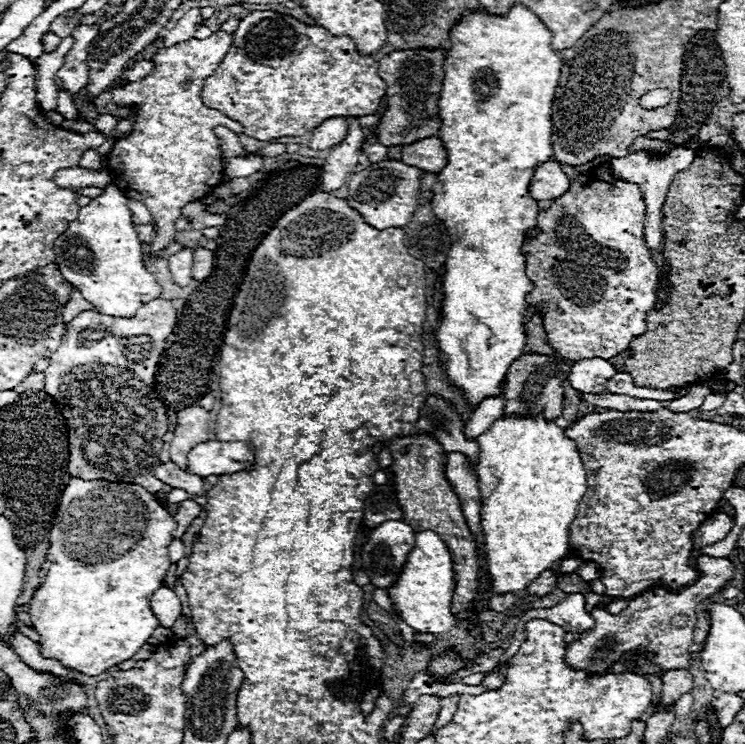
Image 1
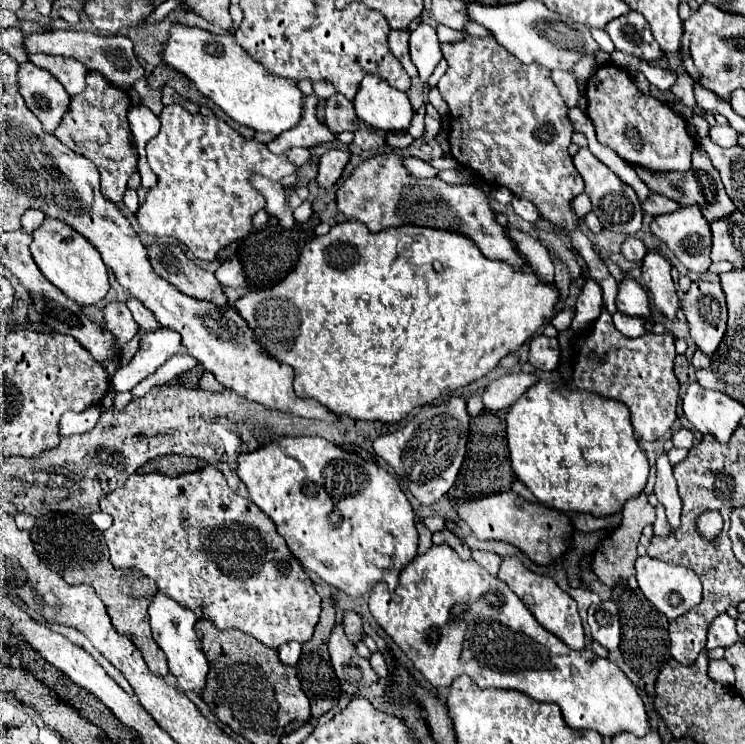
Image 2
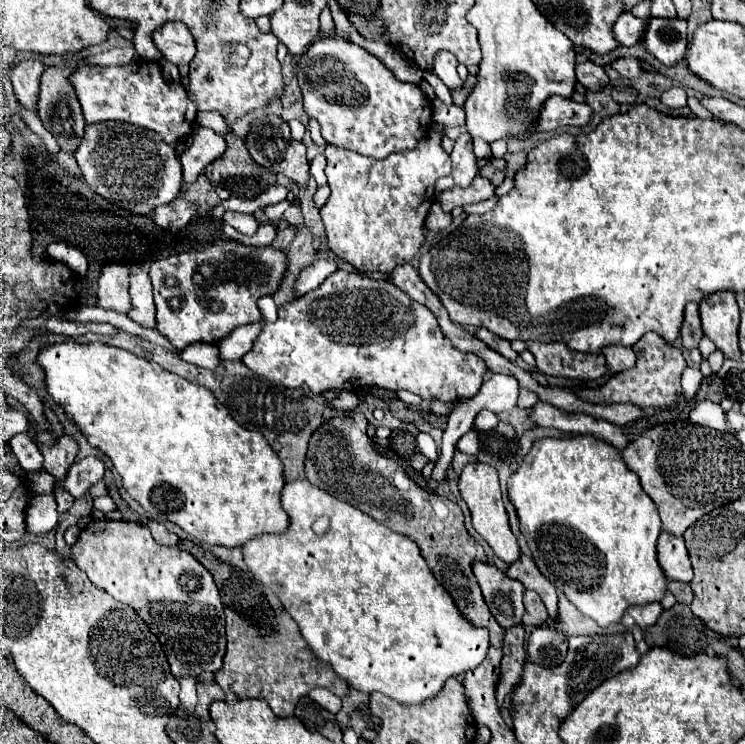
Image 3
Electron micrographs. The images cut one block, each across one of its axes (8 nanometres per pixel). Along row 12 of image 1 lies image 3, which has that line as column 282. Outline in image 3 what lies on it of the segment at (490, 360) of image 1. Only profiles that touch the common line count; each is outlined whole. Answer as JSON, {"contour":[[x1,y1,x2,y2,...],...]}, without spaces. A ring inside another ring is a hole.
{"contour":[[64,342,64,344,54,344,54,346,46,346,40,356,38,356,38,364,46,370,46,384,48,384,48,392,50,396,64,406,66,410,66,416,70,420,74,420,82,434,88,438,88,442,94,446,94,448,100,448,106,456,110,456,110,460,114,462,118,474,122,476,124,480,124,488,126,492,152,516,156,518,168,518,172,524,180,526,184,532,192,534,194,538,206,542,206,544,216,544,216,546,226,546,226,548,234,548,234,546,242,546,244,542,260,536,260,534,282,534,288,530,288,514,284,512,282,504,280,504,280,492,284,488,284,466,278,458,278,454,270,448,270,444,266,442,266,438,260,434,260,432,252,432,252,430,246,430,242,428,228,412,226,408,216,400,216,396,198,386,198,384,192,384,172,372,168,372,166,368,154,364,154,362,148,362,144,358,138,358,134,356,132,352,128,350,120,350,120,348,112,348,112,346,106,346,106,344,100,344,100,342,94,342,94,344,74,344,74,342]]}

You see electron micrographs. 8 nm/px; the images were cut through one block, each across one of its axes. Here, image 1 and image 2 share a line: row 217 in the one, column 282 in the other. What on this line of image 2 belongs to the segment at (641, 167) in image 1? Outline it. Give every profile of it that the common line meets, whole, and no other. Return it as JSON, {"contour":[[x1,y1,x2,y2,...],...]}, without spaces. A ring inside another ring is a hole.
{"contour":[[288,642,288,644,284,644,284,646,278,650,278,654,280,654,280,660,282,660,284,664,296,666,296,664,298,664,298,658,300,658,300,650,302,650,302,646,300,646,298,642]]}

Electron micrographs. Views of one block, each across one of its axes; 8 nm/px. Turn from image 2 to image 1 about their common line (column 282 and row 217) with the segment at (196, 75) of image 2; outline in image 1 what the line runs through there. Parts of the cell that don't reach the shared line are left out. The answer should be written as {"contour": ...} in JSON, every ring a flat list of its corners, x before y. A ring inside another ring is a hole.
{"contour":[[108,186,108,190,100,196,100,198,94,198,86,208,80,208,80,214,78,214,78,220,72,222,68,226,68,230,62,234,62,238,56,240,56,246,62,248,60,254,64,254,62,258,56,258,56,266,58,270,62,272,62,276,82,292,82,296,94,306,96,312,100,314,108,314,108,316,124,316,124,318,132,318,136,316,138,308,148,304,150,300,156,300,160,298,160,284,156,282,156,278,146,270,146,264,144,264,144,254,142,254,142,242,138,240,138,234,134,230,134,224,132,224,132,212,130,208,126,206,126,196,114,188,114,186]]}

